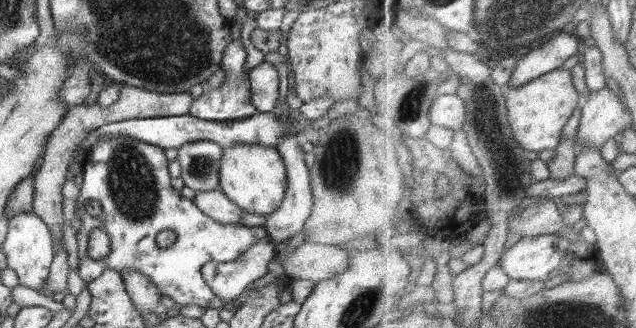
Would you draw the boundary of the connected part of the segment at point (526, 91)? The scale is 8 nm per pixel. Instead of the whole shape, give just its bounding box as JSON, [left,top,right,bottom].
[507,68,585,153]

